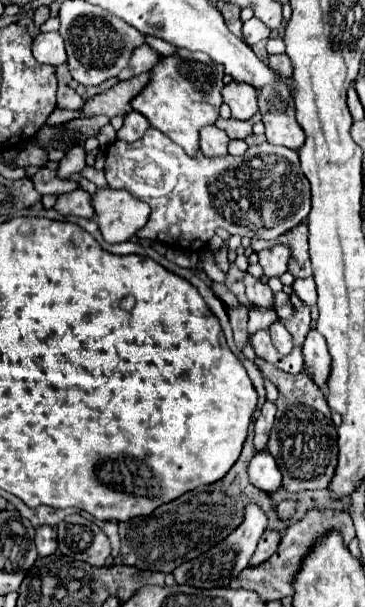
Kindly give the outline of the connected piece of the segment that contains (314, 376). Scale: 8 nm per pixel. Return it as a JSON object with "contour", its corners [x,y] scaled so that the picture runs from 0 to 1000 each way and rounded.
{"contour":[[[866,542],[849,545],[833,562],[833,605],[849,624],[860,628],[860,634],[871,634],[871,641],[893,638],[904,601],[910,601],[910,588],[899,582],[888,555]]]}

